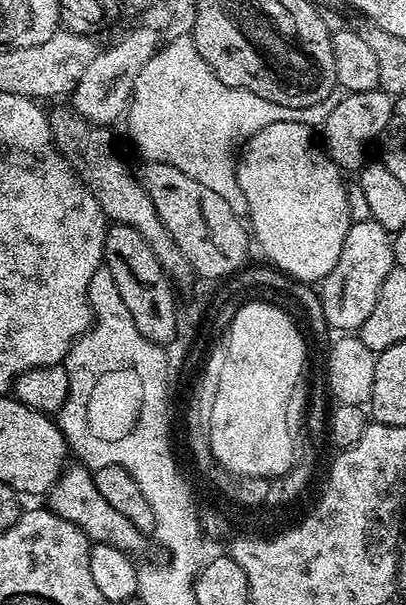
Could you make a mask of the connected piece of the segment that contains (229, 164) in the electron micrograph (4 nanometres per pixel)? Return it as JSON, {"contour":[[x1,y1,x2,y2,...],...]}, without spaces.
{"contour":[[190,36,167,40,153,58,145,62,145,70,137,74,125,121,144,161,156,160,185,170,185,174,197,178,201,186,209,186,209,190,228,197,231,209,243,218,247,214,247,203,235,176,237,164,233,156,207,156,207,148,199,148,199,140,207,140,207,132,203,132,207,120,215,120,215,116,207,116,207,104,215,100,215,88,224,86,225,82,213,74,205,58,197,54,197,46]]}

